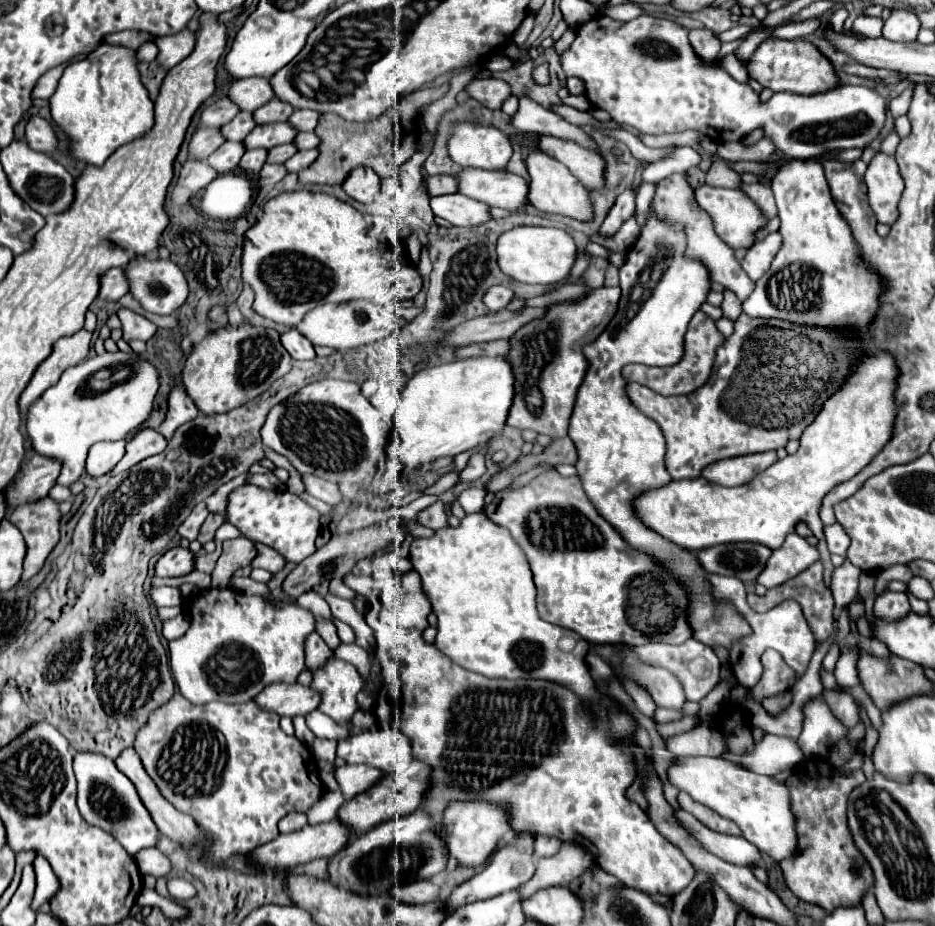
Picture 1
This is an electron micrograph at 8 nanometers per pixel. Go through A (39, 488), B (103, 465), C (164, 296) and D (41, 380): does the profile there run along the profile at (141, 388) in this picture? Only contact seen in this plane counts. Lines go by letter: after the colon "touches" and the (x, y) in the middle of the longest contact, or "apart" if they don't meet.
A: touches (52, 457)
B: touches (95, 443)
C: apart
D: touches (50, 387)

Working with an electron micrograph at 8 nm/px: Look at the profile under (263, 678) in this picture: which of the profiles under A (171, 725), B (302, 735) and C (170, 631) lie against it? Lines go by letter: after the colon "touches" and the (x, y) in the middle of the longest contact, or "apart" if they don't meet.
A: touches (210, 701)
B: apart
C: touches (186, 630)

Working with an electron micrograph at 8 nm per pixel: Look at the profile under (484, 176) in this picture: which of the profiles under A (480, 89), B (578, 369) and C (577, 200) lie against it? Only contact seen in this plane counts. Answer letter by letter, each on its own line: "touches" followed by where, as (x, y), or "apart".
A: apart
B: apart
C: touches (528, 192)

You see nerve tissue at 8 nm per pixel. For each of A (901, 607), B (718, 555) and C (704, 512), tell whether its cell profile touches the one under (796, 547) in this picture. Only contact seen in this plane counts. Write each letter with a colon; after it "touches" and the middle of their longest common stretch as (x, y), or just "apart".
A: apart
B: touches (764, 566)
C: touches (784, 541)

